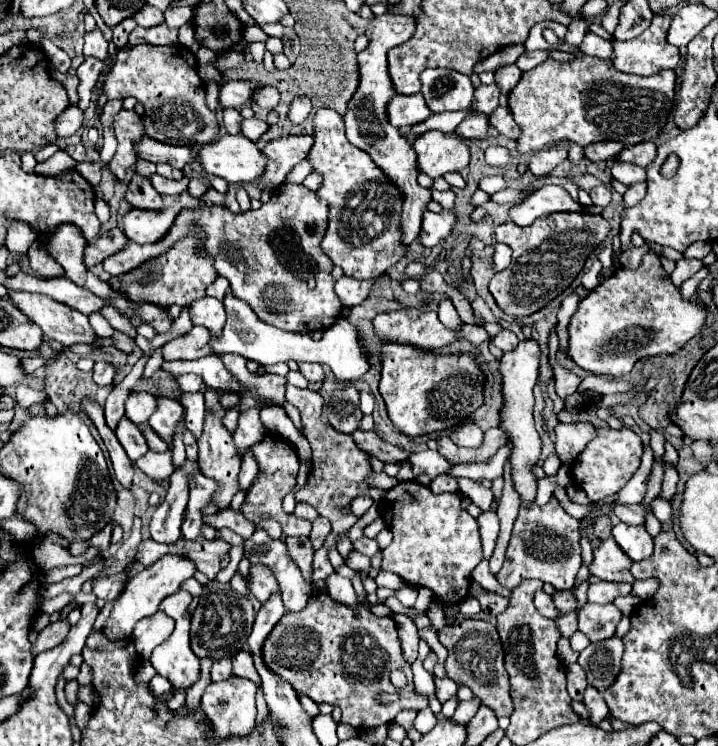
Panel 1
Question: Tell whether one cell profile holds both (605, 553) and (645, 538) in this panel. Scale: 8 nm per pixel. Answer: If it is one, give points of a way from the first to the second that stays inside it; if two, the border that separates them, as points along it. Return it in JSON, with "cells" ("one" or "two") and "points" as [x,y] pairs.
{"cells":"two","points":[[612,537],[614,537],[614,540],[616,540],[616,542],[620,545],[622,552],[624,552],[624,554],[627,554],[628,558],[633,563]]}

